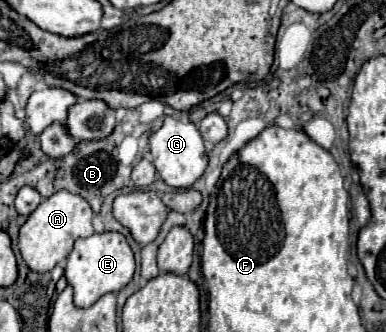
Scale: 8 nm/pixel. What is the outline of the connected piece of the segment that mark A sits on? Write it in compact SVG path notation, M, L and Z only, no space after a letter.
M55 192L53 196L45 198L33 214L25 220L25 224L19 228L17 236L17 248L23 258L23 262L33 272L51 272L61 260L65 260L73 248L73 242L83 236L93 234L93 210L91 206L77 194L71 192Z

